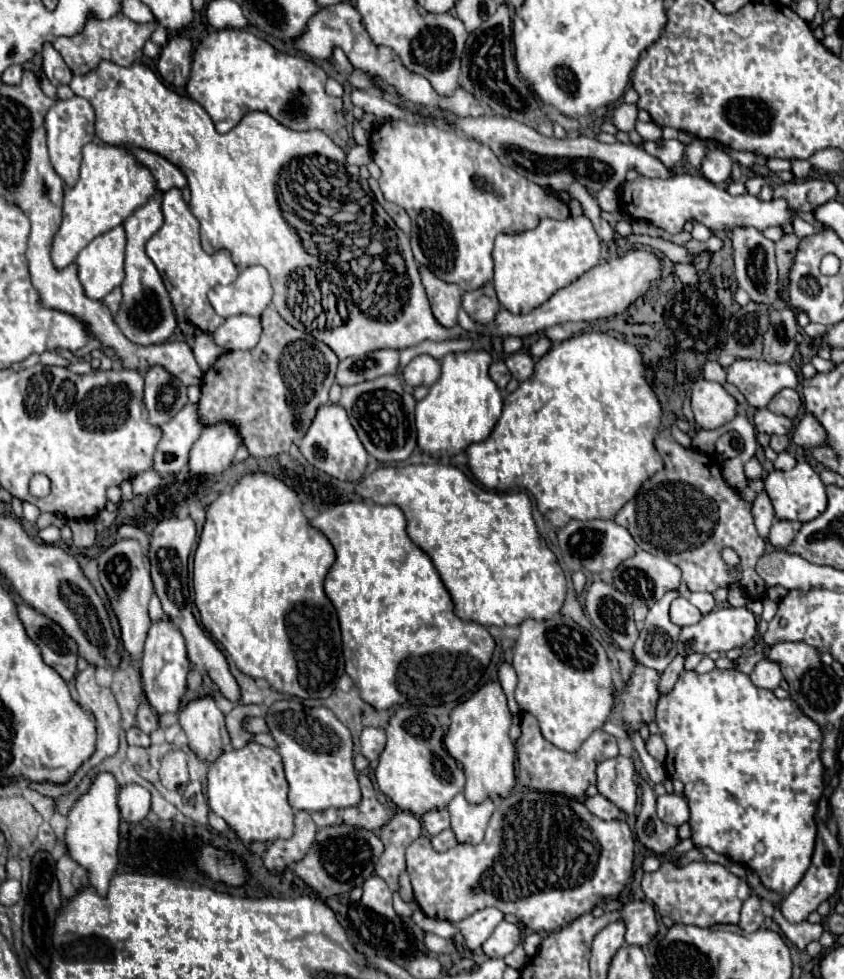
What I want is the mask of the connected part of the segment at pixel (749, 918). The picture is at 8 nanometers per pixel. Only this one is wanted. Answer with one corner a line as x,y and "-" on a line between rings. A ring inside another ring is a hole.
750,896
744,906
742,906
742,912
740,912
740,922
738,926
744,930
744,932
756,932
764,922
764,914
760,910
760,898
758,896

